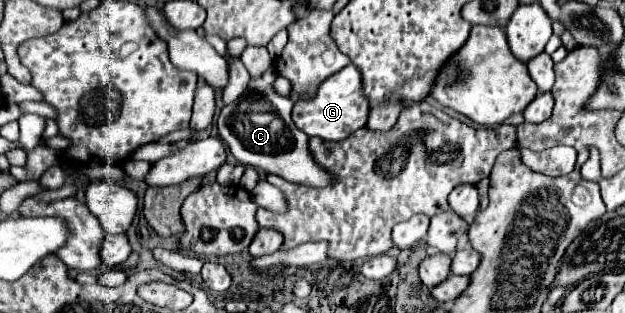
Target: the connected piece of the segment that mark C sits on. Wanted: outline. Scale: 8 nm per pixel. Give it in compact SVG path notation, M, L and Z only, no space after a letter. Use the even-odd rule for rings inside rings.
M271 65L263 75L251 77L247 91L235 103L223 107L217 119L221 139L229 145L233 157L241 165L251 165L255 169L263 169L265 173L279 175L285 181L315 189L333 185L337 177L331 171L325 171L325 167L321 167L319 163L315 163L309 151L309 137L291 121L293 101L273 89L275 79L277 71Z

